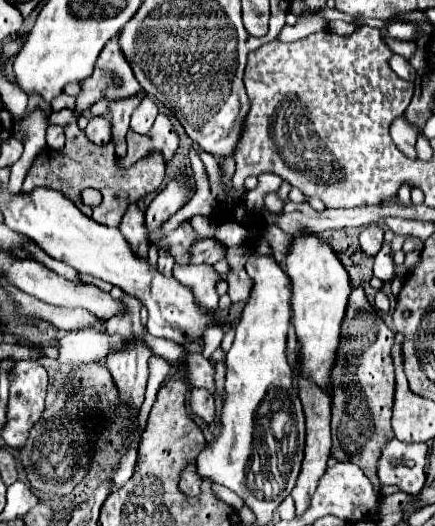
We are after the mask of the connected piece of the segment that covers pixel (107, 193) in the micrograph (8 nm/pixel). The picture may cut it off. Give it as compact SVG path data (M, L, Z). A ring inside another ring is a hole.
M75 122L65 126L65 138L67 140L65 140L65 146L61 150L57 150L57 152L45 150L45 154L41 152L35 158L35 162L33 162L27 178L23 182L23 192L31 192L31 190L35 190L39 186L59 190L67 198L71 198L77 204L77 208L83 214L87 214L89 218L93 218L95 222L99 222L103 226L117 228L121 224L123 212L127 210L127 206L131 204L131 200L139 200L139 198L143 198L147 194L155 192L161 186L163 178L165 178L165 164L163 164L163 160L161 160L159 154L151 154L151 156L139 160L137 164L133 164L131 168L121 170L115 164L113 152L99 152L99 150L95 150L95 152L93 150L91 152L81 152L81 130L77 128ZM85 188L93 188L93 190L101 192L103 200L101 200L99 206L91 208L91 206L83 204L81 192Z

